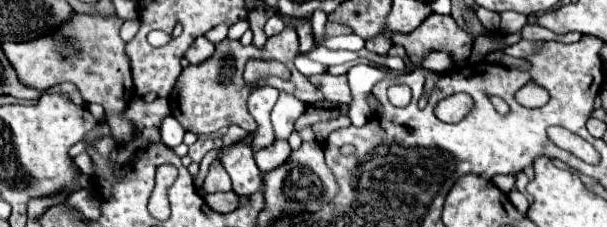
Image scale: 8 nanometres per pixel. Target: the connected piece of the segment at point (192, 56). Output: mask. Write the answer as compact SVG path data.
M197 37L197 41L193 41L193 45L185 51L185 59L189 61L189 63L203 63L205 59L209 59L211 55L213 55L213 51L215 51L215 45L207 39L207 37Z

